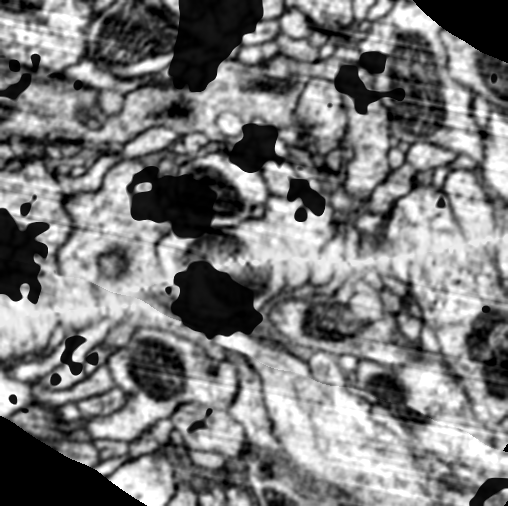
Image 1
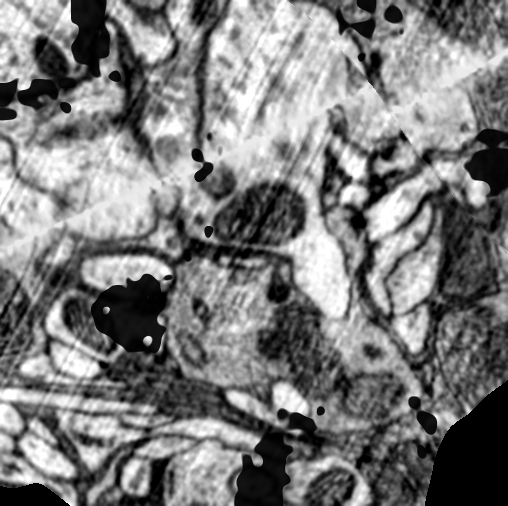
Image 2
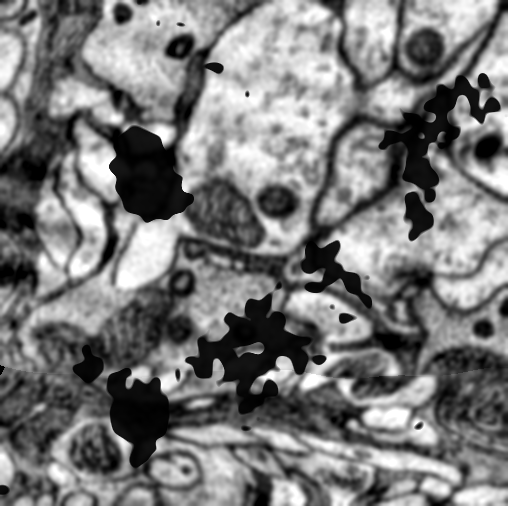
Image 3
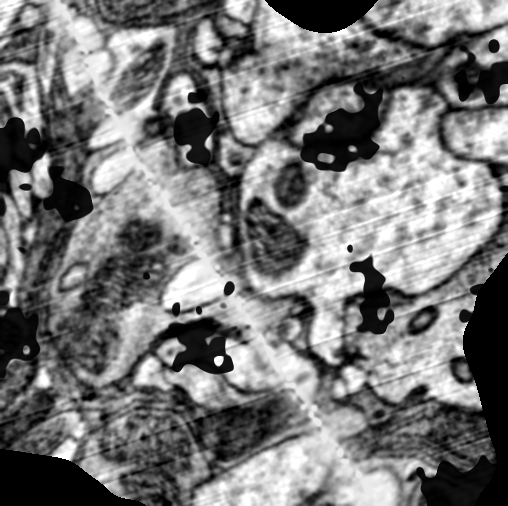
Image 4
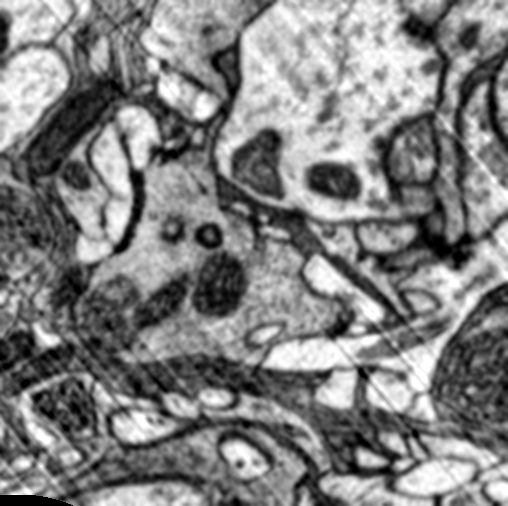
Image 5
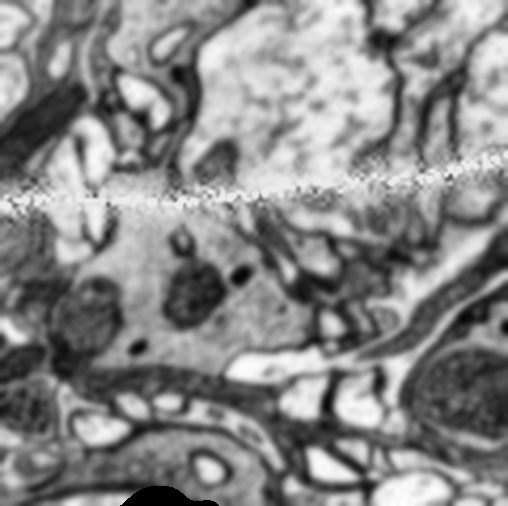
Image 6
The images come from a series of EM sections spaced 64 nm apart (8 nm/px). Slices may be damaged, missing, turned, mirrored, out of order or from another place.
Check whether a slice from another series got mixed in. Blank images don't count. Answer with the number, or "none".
1

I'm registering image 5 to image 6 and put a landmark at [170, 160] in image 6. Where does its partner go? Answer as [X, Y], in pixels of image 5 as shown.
[217, 148]

